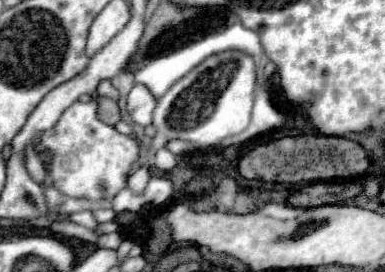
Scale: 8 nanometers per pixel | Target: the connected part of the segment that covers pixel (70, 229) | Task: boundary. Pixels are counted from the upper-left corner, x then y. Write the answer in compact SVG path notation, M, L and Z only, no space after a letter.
M54 221L48 229L54 231L54 233L62 233L62 235L68 235L68 237L78 237L78 239L90 241L90 243L96 243L98 241L98 237L92 231L80 227L76 223L72 223L72 221Z

